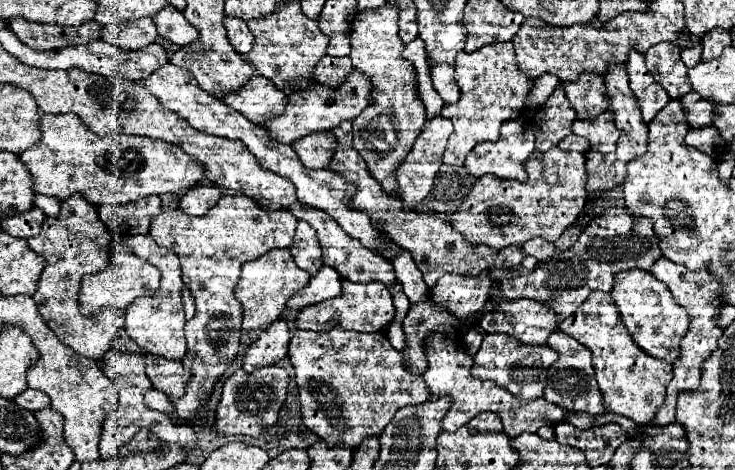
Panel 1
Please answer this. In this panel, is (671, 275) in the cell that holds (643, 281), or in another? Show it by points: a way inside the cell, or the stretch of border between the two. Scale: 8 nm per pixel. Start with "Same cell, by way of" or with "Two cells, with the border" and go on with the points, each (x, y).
Two cells, with the border (650, 272), (658, 281), (663, 281), (668, 285), (676, 303), (684, 307), (688, 312), (689, 329), (680, 339), (680, 355), (678, 355)

